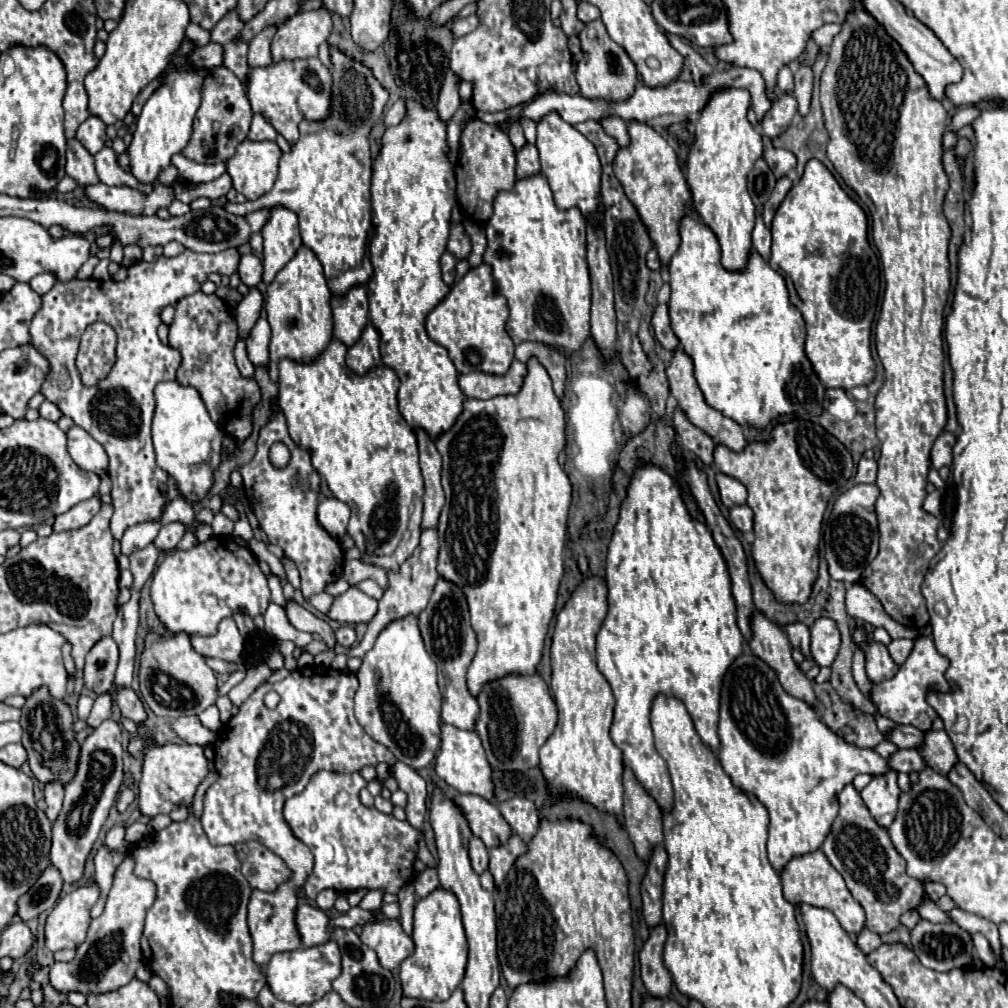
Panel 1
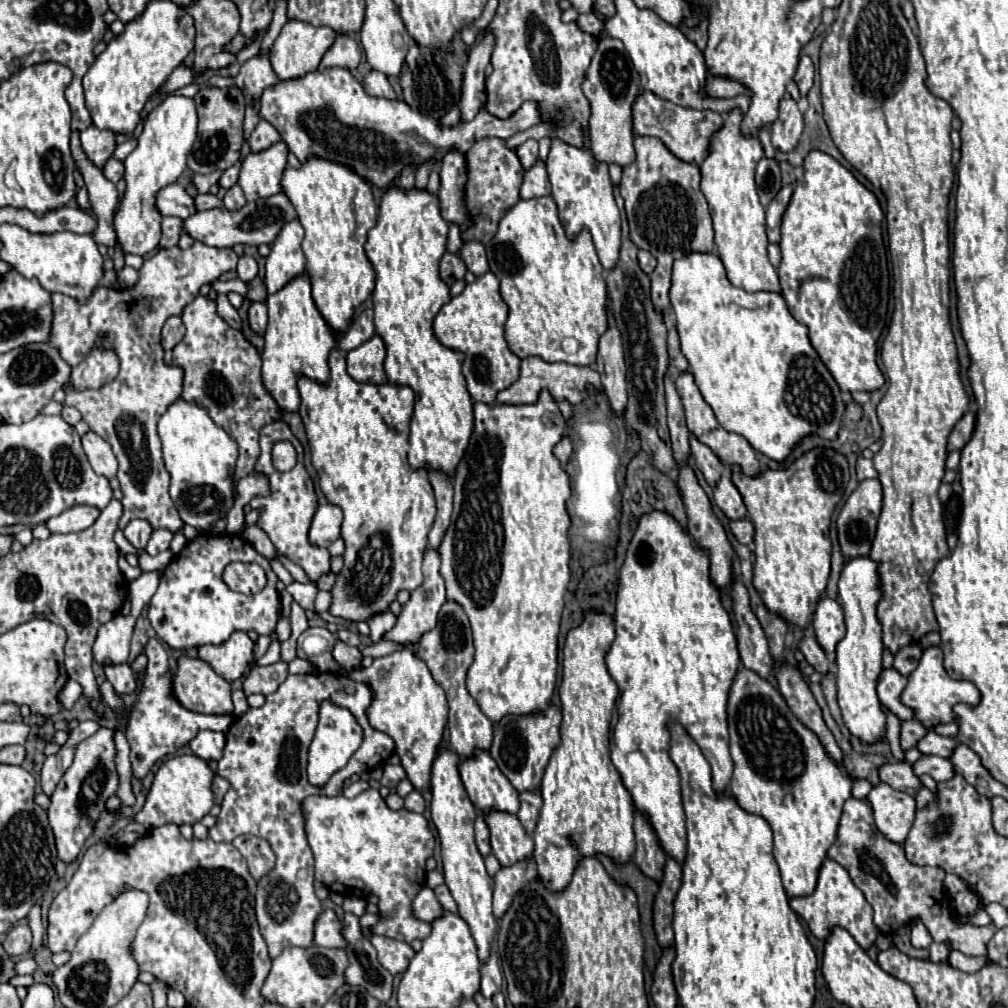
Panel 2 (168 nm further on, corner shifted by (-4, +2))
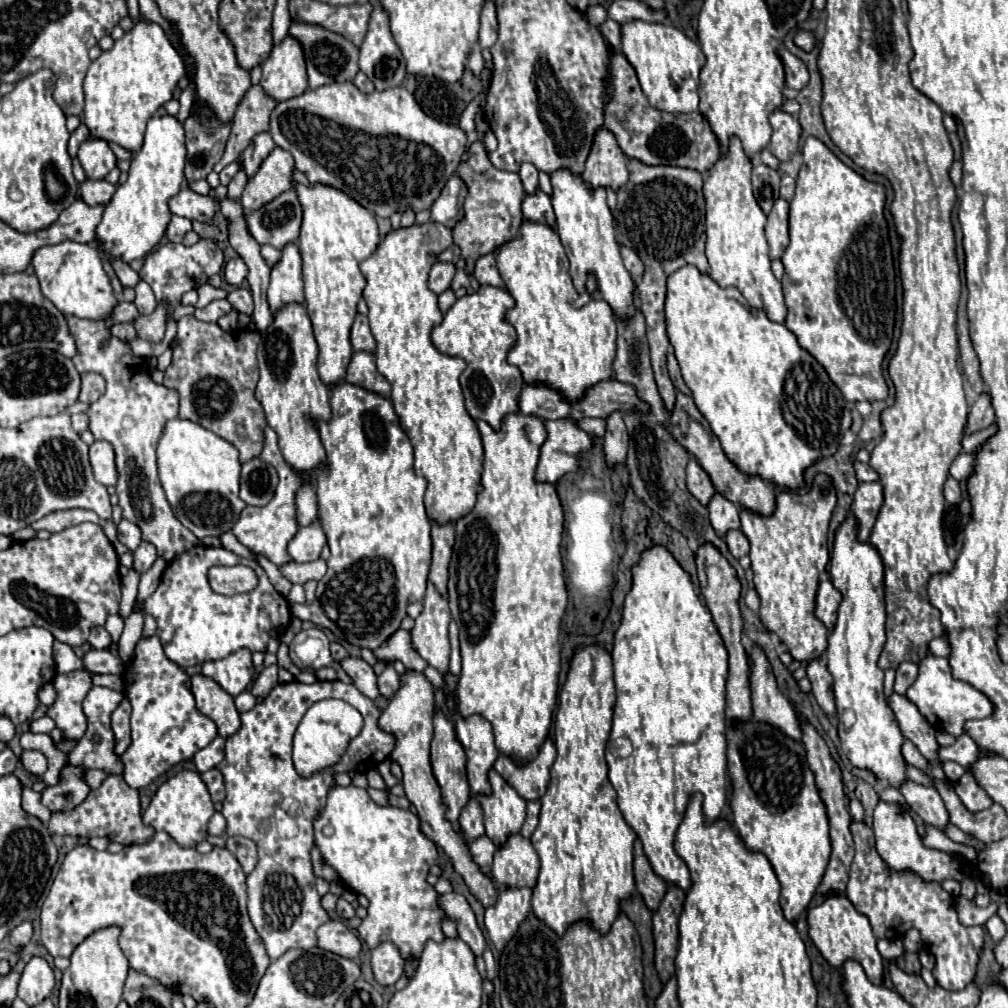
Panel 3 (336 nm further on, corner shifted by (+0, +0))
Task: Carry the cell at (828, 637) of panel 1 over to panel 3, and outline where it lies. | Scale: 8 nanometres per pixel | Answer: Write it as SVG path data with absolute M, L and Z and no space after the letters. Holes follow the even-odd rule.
M824 580L818 588L818 596L816 596L816 618L828 628L828 632L832 632L834 622L836 622L836 612L838 606L842 602L842 594L832 586L830 580Z

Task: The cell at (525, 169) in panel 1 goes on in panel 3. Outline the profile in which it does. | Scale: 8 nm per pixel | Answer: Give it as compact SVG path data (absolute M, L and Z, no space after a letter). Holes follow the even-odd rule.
M540 188L534 194L526 194L526 198L522 200L522 212L526 220L546 222L554 226L554 210L550 204L550 196L544 194Z

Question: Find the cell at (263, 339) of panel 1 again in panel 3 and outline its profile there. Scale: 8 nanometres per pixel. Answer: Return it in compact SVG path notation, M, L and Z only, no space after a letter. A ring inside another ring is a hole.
M240 288L240 290L232 290L228 294L228 302L240 312L240 314L246 314L246 316L252 316L254 312L254 302L252 302L252 294L246 290L246 288Z

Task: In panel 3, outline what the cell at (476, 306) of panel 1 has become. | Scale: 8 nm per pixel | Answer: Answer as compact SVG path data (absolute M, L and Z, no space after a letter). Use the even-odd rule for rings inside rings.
M482 284L476 292L458 298L456 304L444 314L444 320L438 326L434 326L434 330L432 330L432 342L442 354L458 356L458 358L466 360L466 370L460 376L460 386L462 386L462 392L466 398L466 410L474 420L486 420L492 428L498 428L500 420L506 414L518 412L516 396L520 394L520 388L524 386L520 370L506 362L506 354L516 340L514 328L504 322L504 312L512 306L514 306L514 298L504 288Z

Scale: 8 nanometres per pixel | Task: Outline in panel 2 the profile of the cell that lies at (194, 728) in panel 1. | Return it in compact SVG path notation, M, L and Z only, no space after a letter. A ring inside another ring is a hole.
M198 732L198 736L190 742L192 752L202 758L204 762L212 762L212 760L220 760L222 758L222 750L226 746L226 734L224 732Z

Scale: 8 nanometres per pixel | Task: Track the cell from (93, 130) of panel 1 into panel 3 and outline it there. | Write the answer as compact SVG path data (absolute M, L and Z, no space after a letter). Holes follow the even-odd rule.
M86 138L80 144L78 160L92 180L102 180L116 166L116 156L104 138Z

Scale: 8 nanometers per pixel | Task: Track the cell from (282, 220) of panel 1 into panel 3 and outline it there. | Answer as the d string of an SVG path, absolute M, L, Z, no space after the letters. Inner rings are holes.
M288 242L282 250L282 258L272 266L268 304L272 312L290 302L304 302L302 292L302 258L296 244Z

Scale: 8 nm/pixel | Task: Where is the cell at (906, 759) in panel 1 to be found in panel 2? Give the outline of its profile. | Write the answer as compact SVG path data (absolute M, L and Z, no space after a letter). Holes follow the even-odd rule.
M922 756L912 768L918 776L930 774L936 782L942 782L942 780L948 780L954 776L952 762L948 762L948 758L940 758L940 756Z

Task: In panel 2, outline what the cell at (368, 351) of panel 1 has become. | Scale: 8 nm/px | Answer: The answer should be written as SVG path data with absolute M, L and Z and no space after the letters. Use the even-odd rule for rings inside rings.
M376 334L362 346L350 350L346 354L346 364L348 364L348 374L356 382L372 382L372 384L384 384L386 382L386 372L384 372L384 342Z

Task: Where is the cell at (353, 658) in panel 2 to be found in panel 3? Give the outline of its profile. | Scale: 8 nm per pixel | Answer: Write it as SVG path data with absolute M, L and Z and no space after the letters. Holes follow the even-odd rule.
M344 658L340 662L342 670L354 680L354 686L368 698L376 698L378 696L378 688L376 688L376 674L372 670L372 666L368 662L364 662L362 658Z

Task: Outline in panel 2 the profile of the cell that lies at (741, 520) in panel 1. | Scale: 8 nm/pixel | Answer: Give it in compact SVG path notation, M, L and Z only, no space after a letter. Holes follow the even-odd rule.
M748 518L730 522L730 530L732 530L734 538L736 538L740 544L746 544L746 546L748 546L748 544L754 540L754 526L752 526L752 522L750 522Z

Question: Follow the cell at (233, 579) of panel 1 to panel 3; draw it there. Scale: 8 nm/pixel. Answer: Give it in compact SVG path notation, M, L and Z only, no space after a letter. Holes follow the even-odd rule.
M196 544L194 548L168 562L156 592L144 600L144 614L156 620L156 636L162 642L164 654L178 666L194 666L206 660L220 660L238 648L264 652L268 640L280 636L292 620L288 600L272 588L264 568L258 562L240 558L222 546L212 548L204 544ZM216 564L246 564L256 570L260 582L254 592L248 594L216 594L208 584L208 570Z

